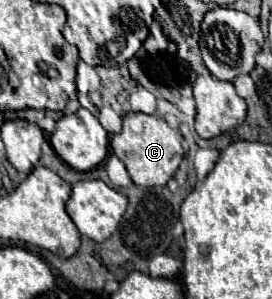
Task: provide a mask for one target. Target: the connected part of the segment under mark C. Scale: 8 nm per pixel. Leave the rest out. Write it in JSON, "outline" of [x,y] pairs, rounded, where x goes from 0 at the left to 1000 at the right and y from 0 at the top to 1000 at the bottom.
{"outline":[[[500,375],[456,381],[449,435],[412,455],[404,495],[456,542],[485,609],[529,629],[603,622],[640,589],[676,528],[676,462],[662,435],[625,428],[610,401],[588,388],[544,388]]]}

